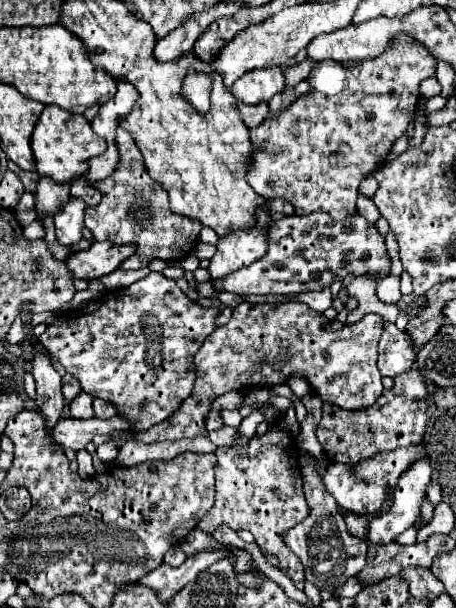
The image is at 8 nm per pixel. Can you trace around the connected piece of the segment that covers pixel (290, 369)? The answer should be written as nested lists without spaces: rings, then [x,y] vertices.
[[[240,303],[232,311],[230,323],[218,327],[196,353],[194,393],[180,409],[176,409],[172,417],[160,421],[148,431],[140,431],[136,439],[156,443],[208,435],[204,417],[218,395],[250,387],[280,385],[294,375],[306,377],[322,401],[336,403],[342,409],[362,409],[374,405],[384,389],[376,367],[378,341],[386,325],[384,319],[376,313],[368,313],[358,323],[344,325],[336,333],[324,331],[324,325],[328,325],[328,319],[304,303]]]

